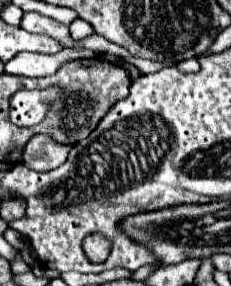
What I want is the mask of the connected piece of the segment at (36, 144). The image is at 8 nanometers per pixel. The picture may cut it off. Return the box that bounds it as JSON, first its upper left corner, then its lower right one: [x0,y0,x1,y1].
[21,135,71,171]

